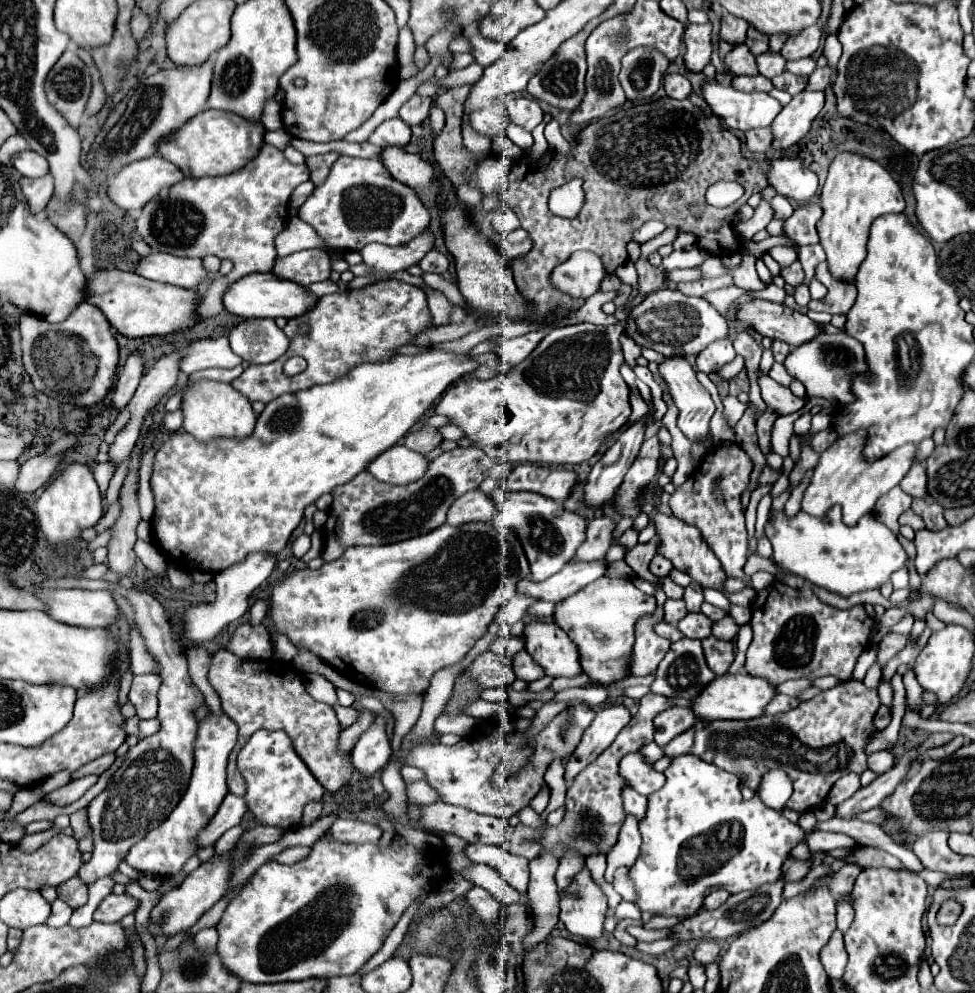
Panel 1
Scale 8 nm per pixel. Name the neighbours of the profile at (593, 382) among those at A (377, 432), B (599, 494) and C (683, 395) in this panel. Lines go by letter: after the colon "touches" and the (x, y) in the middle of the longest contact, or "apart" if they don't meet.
A: touches (442, 393)
B: touches (620, 431)
C: apart

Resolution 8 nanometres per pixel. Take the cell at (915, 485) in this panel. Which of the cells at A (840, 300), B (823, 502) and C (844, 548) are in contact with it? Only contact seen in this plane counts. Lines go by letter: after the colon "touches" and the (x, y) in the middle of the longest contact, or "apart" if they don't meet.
A: apart
B: touches (905, 474)
C: apart

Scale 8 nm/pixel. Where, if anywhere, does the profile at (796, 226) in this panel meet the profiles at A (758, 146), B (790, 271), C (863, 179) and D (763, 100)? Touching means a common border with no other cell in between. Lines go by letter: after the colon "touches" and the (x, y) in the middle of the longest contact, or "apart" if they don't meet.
A: apart
B: apart
C: touches (818, 221)
D: apart

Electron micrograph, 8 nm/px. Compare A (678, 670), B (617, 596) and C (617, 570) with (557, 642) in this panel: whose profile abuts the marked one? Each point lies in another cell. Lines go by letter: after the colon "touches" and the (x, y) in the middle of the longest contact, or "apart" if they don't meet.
A: apart
B: touches (573, 641)
C: apart

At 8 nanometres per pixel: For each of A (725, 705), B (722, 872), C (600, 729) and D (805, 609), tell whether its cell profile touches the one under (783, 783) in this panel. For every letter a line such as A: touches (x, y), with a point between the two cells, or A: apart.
A: apart
B: touches (766, 804)
C: apart
D: apart

